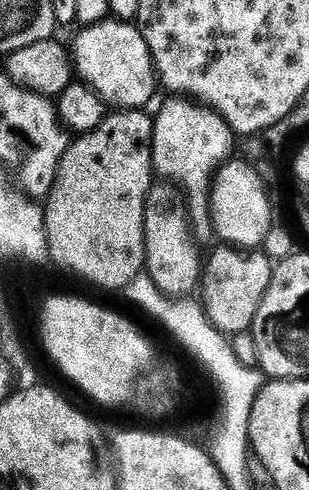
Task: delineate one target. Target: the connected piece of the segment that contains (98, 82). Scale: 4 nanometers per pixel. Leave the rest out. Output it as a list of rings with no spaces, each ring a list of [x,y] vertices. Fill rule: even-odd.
[[[106,21],[86,26],[77,39],[75,51],[75,71],[84,82],[88,83],[106,104],[113,109],[145,109],[153,99],[153,90],[159,87],[159,76],[153,65],[153,55],[144,34],[125,21]]]

